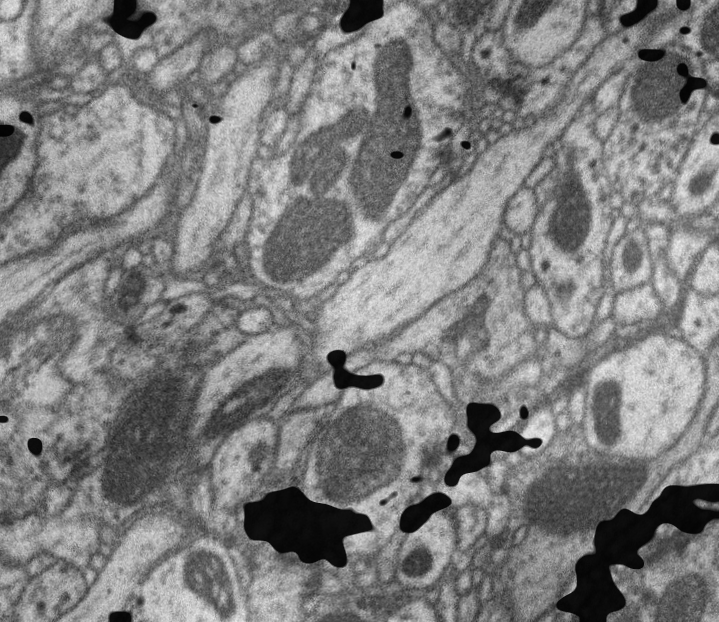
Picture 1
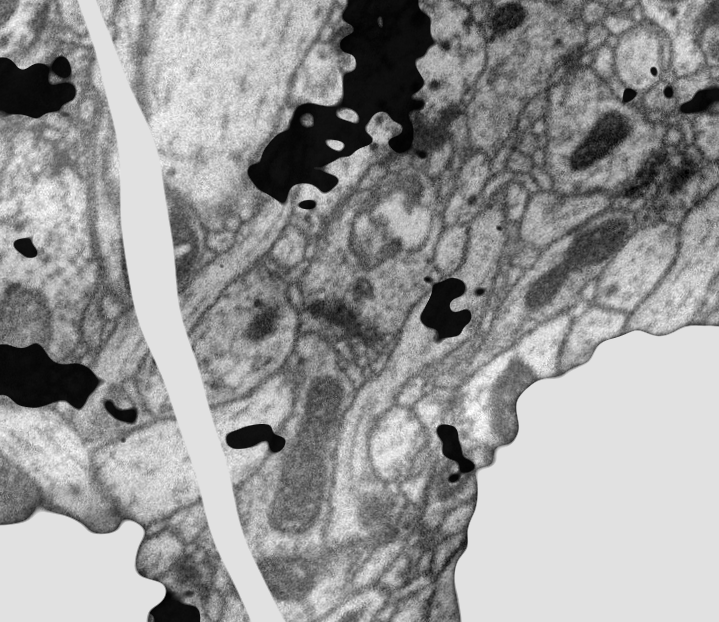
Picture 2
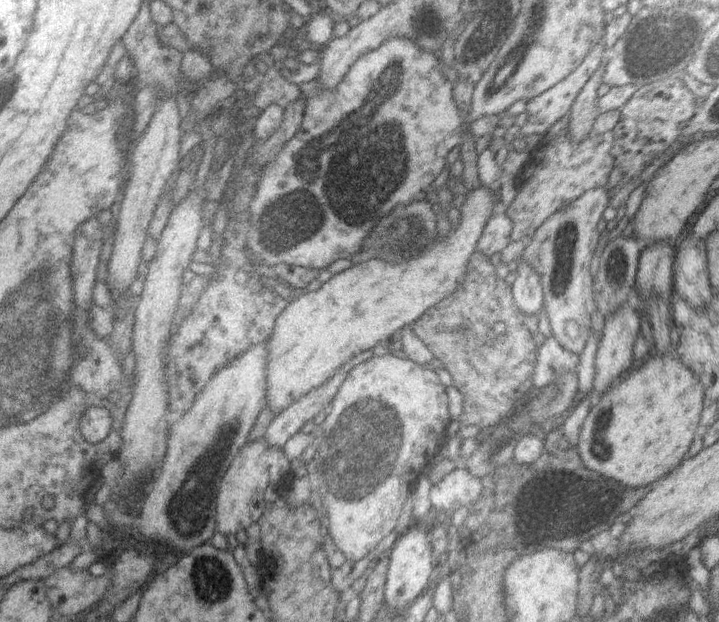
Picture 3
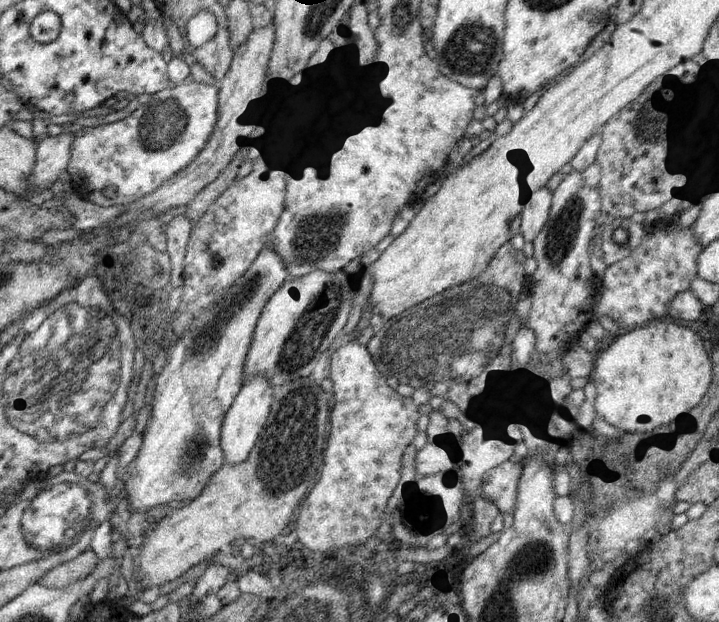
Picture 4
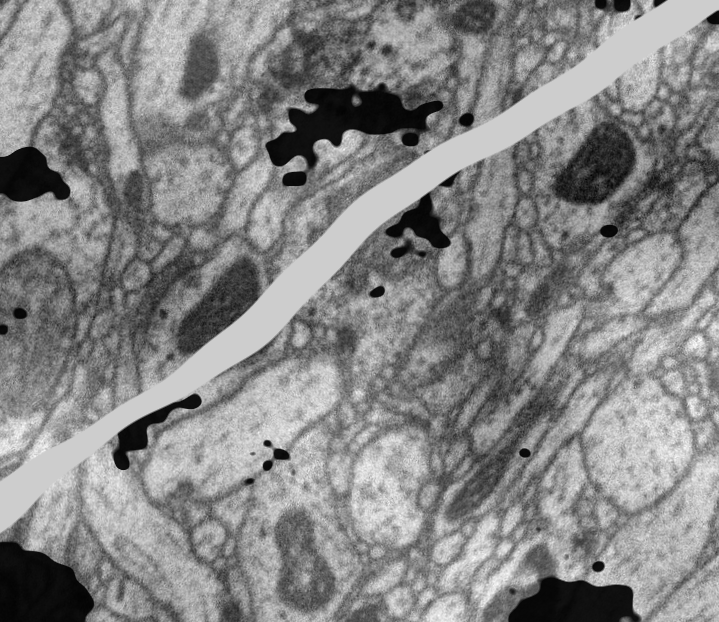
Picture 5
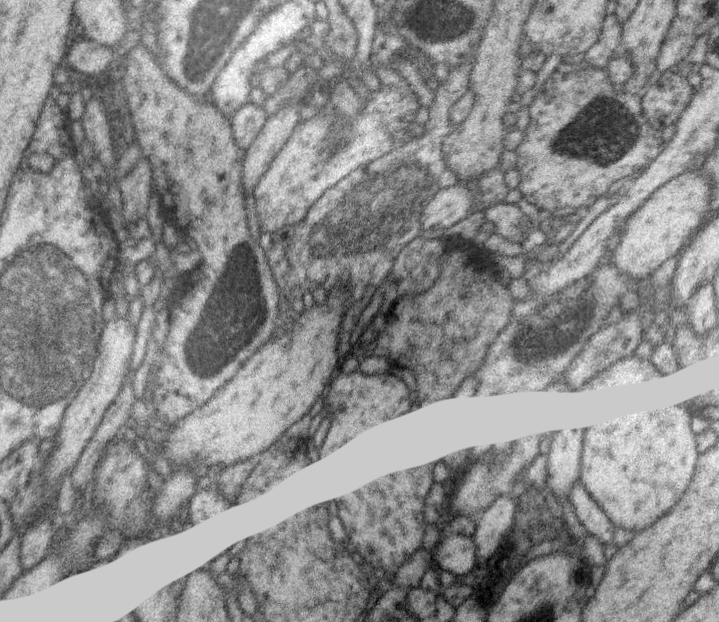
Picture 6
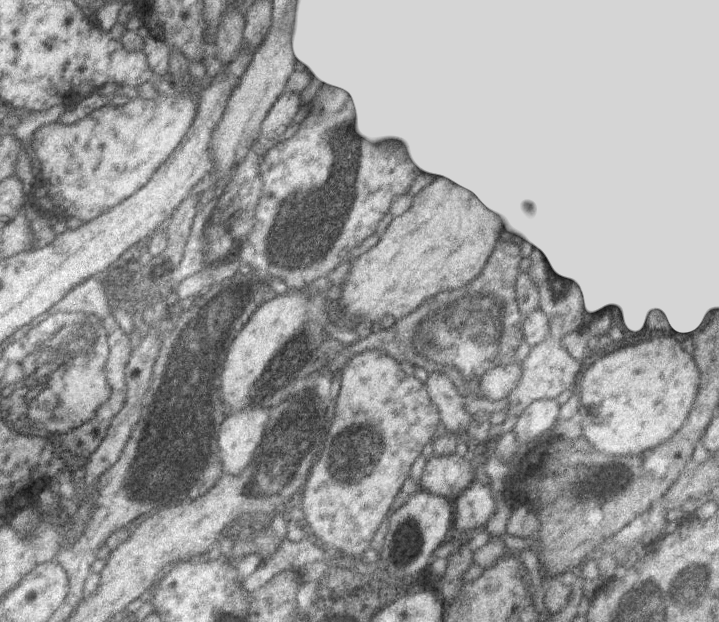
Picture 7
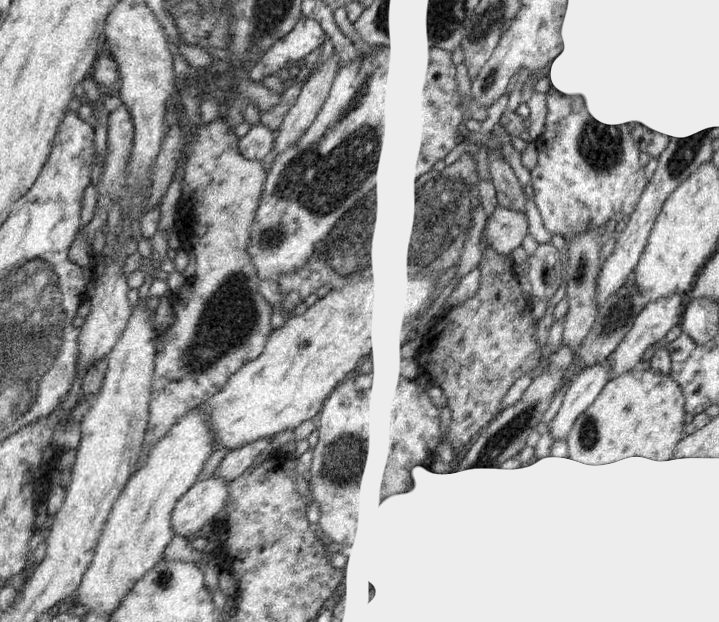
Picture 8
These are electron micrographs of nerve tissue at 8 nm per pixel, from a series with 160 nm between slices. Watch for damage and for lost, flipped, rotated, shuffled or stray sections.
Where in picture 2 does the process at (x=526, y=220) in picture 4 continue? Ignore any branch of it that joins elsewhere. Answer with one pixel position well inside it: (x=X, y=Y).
(x=450, y=253)

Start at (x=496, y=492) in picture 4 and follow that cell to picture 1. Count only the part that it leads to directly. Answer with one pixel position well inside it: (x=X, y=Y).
(x=470, y=522)

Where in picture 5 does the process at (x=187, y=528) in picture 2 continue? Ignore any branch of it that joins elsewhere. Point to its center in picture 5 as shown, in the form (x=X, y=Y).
(x=232, y=510)

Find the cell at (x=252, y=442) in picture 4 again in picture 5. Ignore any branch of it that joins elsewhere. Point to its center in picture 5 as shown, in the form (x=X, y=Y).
(x=207, y=540)

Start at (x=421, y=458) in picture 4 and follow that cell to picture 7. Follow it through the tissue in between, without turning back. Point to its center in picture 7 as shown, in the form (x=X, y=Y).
(x=447, y=476)

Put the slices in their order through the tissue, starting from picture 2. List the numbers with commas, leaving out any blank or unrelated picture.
2, 5, 6, 8, 3, 1, 7, 4

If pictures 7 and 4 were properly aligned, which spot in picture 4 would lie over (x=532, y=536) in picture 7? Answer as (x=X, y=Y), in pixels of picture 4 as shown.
(x=543, y=527)

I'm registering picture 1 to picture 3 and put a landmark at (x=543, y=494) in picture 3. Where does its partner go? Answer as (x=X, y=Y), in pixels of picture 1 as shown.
(x=552, y=493)

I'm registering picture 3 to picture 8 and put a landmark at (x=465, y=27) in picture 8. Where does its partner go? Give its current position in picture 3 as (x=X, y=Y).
(x=459, y=53)

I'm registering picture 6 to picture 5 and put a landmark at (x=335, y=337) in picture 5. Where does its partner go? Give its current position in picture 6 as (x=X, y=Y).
(x=310, y=319)

